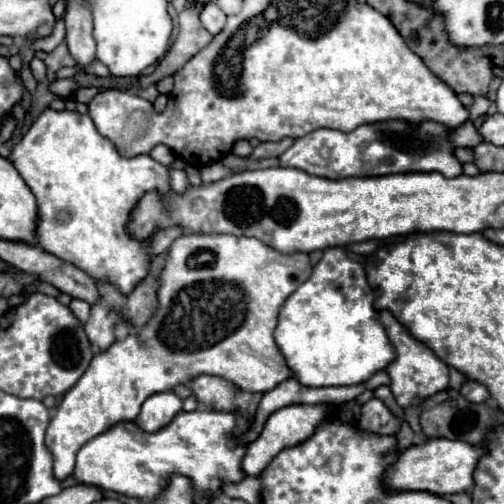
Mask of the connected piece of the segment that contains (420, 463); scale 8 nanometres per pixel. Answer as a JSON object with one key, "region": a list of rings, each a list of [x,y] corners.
{"region":[[[429,439],[423,445],[411,445],[401,453],[395,465],[391,465],[385,473],[385,485],[401,491],[429,491],[435,495],[463,493],[471,491],[475,485],[473,471],[479,459],[487,453],[485,445],[471,445],[465,441],[451,439]]]}

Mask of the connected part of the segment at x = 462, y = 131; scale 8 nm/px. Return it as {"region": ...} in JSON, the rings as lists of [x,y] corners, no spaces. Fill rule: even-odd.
{"region":[[[466,122],[463,126],[451,133],[451,142],[454,147],[475,147],[483,142],[473,122]]]}

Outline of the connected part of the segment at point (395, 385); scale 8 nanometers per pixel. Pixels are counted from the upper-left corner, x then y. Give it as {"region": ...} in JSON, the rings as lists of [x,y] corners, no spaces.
{"region":[[[379,311],[379,323],[383,325],[393,349],[395,349],[395,359],[385,367],[389,379],[391,379],[391,391],[399,407],[409,407],[409,405],[419,405],[423,397],[435,395],[437,391],[445,389],[449,385],[449,369],[447,365],[435,357],[435,353],[413,339],[407,329],[389,313],[389,311]]]}

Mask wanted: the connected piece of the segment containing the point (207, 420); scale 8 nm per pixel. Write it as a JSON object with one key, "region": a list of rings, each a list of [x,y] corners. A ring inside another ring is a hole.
{"region":[[[179,411],[169,425],[153,433],[143,431],[133,421],[123,421],[95,435],[79,449],[73,477],[79,483],[149,501],[149,497],[157,497],[157,489],[161,489],[161,481],[165,481],[169,473],[181,473],[193,481],[195,495],[217,497],[223,483],[239,483],[245,477],[241,473],[241,453],[245,453],[245,445],[233,447],[233,439],[249,427],[243,413],[217,411]]]}

